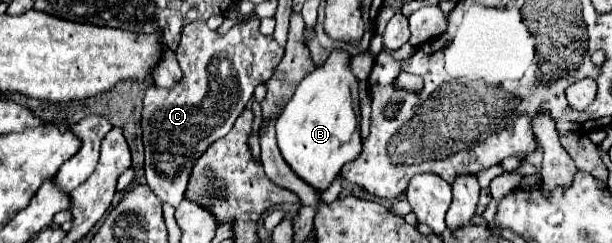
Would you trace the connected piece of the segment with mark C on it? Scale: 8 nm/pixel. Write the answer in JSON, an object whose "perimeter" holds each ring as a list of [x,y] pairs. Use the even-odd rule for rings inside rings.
{"perimeter":[[[259,19],[231,27],[225,35],[211,31],[207,23],[195,21],[183,27],[177,61],[183,77],[171,89],[149,85],[143,99],[141,127],[145,145],[145,179],[151,191],[165,203],[177,207],[183,201],[189,173],[201,153],[225,137],[259,83],[275,73],[285,49],[259,33]]]}

